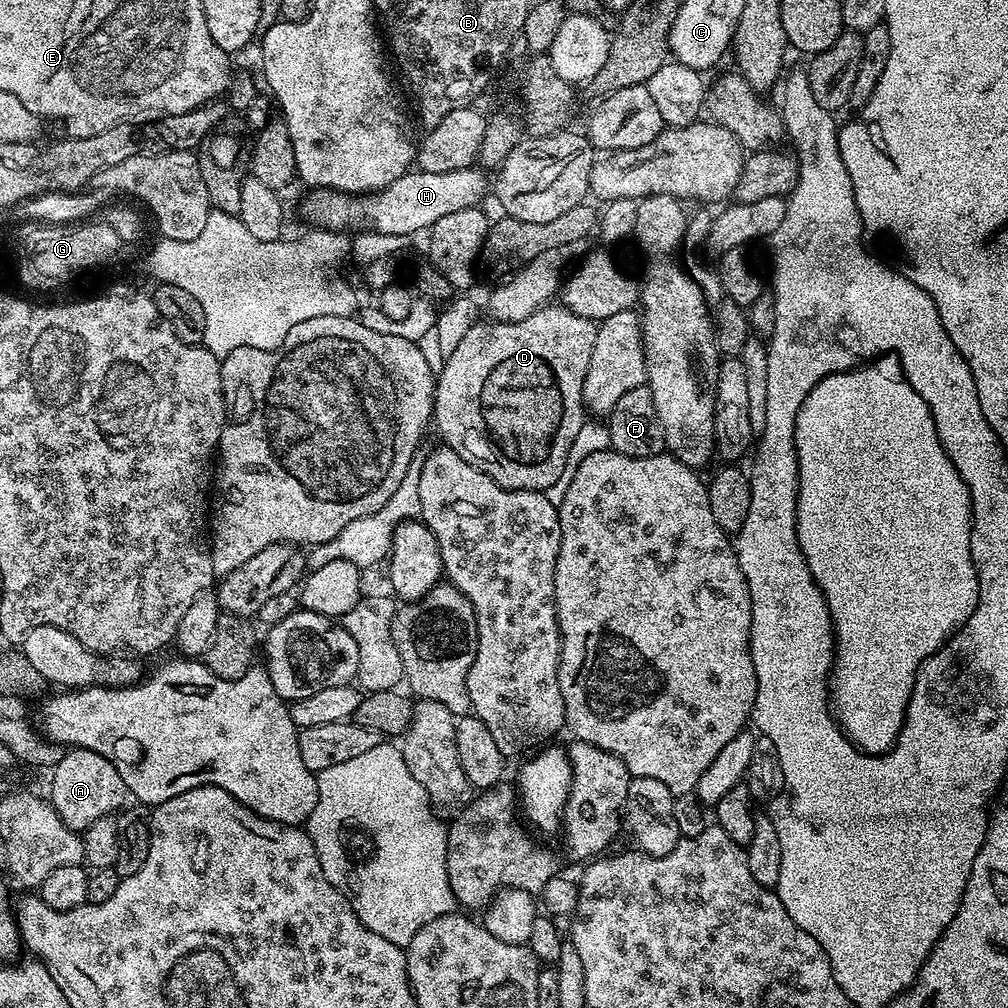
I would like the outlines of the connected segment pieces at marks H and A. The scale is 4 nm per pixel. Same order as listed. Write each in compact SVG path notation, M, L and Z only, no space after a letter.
M479 167L462 170L446 170L446 174L430 174L419 170L409 170L381 192L353 194L334 192L330 188L317 188L309 191L304 202L304 212L309 225L320 230L359 232L369 231L388 235L411 237L420 230L431 229L439 218L454 214L458 210L475 208L484 195L489 195L490 180Z
M73 747L65 751L52 772L50 803L66 823L74 829L89 828L98 818L112 816L125 807L124 796L129 795L122 782L122 774L102 754L89 748Z

